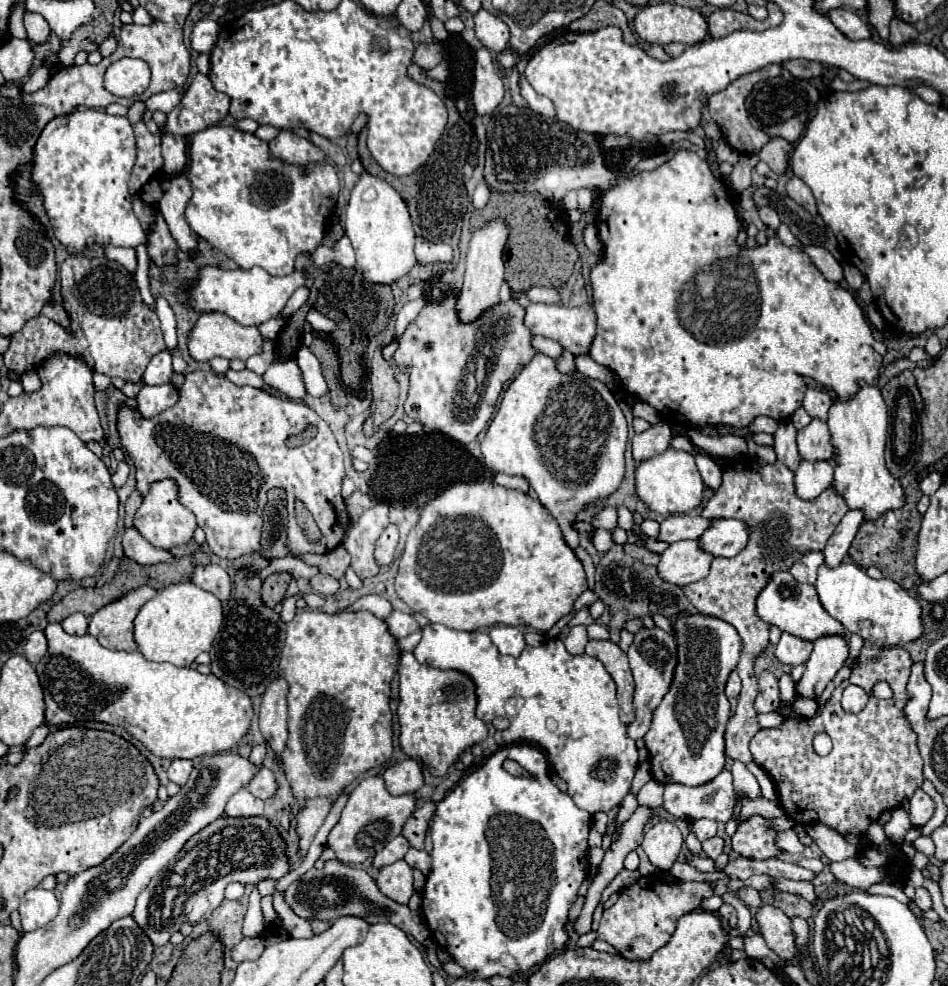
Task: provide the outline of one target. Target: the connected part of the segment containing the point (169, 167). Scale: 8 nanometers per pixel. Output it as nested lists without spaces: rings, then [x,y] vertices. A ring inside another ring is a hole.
[[[168,132],[162,134],[162,158],[164,158],[164,172],[174,176],[182,174],[186,168],[186,140],[182,136],[172,136]]]

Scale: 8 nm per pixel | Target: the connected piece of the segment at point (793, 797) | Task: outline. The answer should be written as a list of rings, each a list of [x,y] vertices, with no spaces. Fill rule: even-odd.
[[[898,646],[882,648],[882,650],[880,648],[864,648],[860,664],[856,668],[852,668],[850,678],[844,680],[834,690],[834,696],[826,702],[826,706],[818,708],[818,714],[814,718],[808,718],[804,722],[796,722],[796,720],[788,718],[780,728],[760,730],[752,738],[750,752],[754,756],[754,762],[758,766],[762,766],[774,778],[776,788],[778,788],[778,796],[780,796],[780,806],[794,822],[798,822],[802,826],[822,822],[840,834],[848,834],[848,832],[850,834],[864,834],[868,824],[876,822],[884,810],[892,810],[892,808],[900,806],[906,798],[910,798],[914,794],[916,788],[920,788],[920,784],[924,780],[922,756],[916,746],[916,734],[908,726],[904,712],[902,712],[902,708],[908,700],[906,684],[908,684],[910,668],[912,668],[910,654]],[[878,680],[884,680],[892,686],[892,690],[894,690],[892,700],[876,700],[874,696],[870,696],[870,702],[866,704],[866,708],[860,714],[848,714],[842,710],[840,696],[848,684],[856,684],[856,686],[864,688],[866,692],[870,692]],[[820,732],[826,732],[834,744],[834,748],[828,756],[818,756],[812,748],[812,740]]]

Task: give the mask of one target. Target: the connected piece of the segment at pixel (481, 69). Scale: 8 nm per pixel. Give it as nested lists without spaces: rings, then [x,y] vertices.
[[[480,48],[476,52],[476,70],[474,70],[474,88],[472,102],[478,114],[492,114],[504,98],[504,86],[494,70],[492,52]]]

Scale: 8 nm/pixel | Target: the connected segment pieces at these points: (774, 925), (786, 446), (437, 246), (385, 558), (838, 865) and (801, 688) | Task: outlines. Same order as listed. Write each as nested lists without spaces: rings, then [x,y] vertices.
[[[764,904],[756,914],[756,922],[768,948],[790,962],[796,956],[796,944],[794,944],[794,934],[790,928],[790,918],[780,908]]]
[[[780,422],[774,434],[774,450],[780,462],[784,462],[792,472],[800,466],[800,454],[796,448],[796,428],[792,422]]]
[[[416,238],[416,260],[422,266],[434,264],[434,262],[452,262],[452,258],[454,258],[454,252],[448,244]]]
[[[386,526],[386,530],[380,534],[380,538],[376,540],[376,548],[374,548],[374,556],[376,556],[376,564],[380,564],[382,568],[392,564],[394,560],[394,552],[396,552],[396,544],[398,544],[398,528],[396,526]]]
[[[848,858],[848,860],[842,860],[842,862],[832,862],[830,872],[836,876],[836,880],[846,882],[852,888],[862,888],[862,890],[880,882],[882,876],[884,876],[880,868],[866,868],[856,858]]]
[[[822,636],[814,642],[814,650],[806,662],[806,672],[796,684],[796,698],[818,700],[826,684],[836,676],[848,658],[848,644],[842,636]]]

